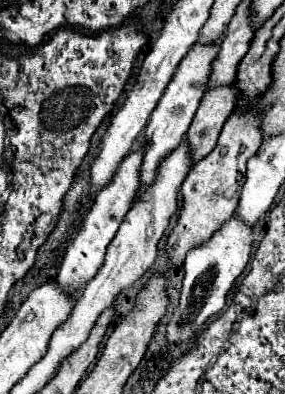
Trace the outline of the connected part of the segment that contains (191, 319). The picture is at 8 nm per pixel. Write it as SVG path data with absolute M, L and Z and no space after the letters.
M236 215L220 227L220 231L214 233L210 241L200 245L198 249L192 249L184 261L184 279L182 279L182 291L180 291L180 303L170 315L170 321L166 323L166 341L170 345L180 345L192 341L200 327L220 313L226 305L226 295L238 275L244 271L250 253L252 253L252 239L254 229L244 225Z

